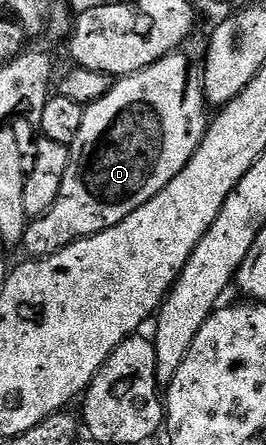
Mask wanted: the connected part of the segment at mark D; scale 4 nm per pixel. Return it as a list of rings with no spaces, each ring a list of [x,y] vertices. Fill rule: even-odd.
[[[184,50],[172,52],[168,56],[163,56],[158,62],[151,64],[149,68],[144,68],[141,72],[135,72],[133,76],[117,79],[113,83],[112,89],[105,96],[98,98],[93,104],[85,107],[82,130],[78,130],[78,138],[74,138],[74,142],[70,145],[70,162],[66,170],[66,178],[62,178],[62,190],[58,194],[52,209],[45,216],[35,217],[25,230],[22,248],[28,251],[27,255],[29,257],[52,256],[66,246],[73,244],[75,240],[80,240],[83,236],[93,236],[102,230],[118,226],[130,214],[134,214],[134,210],[138,210],[146,202],[150,202],[150,198],[154,198],[159,194],[171,180],[178,178],[178,174],[182,174],[182,170],[188,165],[190,158],[194,158],[194,154],[204,141],[204,135],[207,134],[210,123],[210,115],[208,116],[210,105],[204,95],[204,77],[201,69],[197,65],[196,68],[192,65],[192,60],[186,53],[187,51]]]

